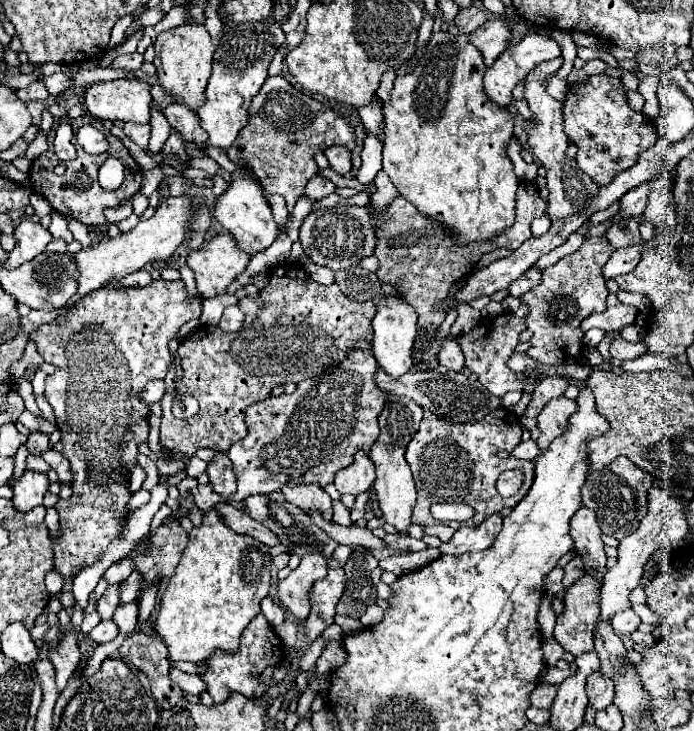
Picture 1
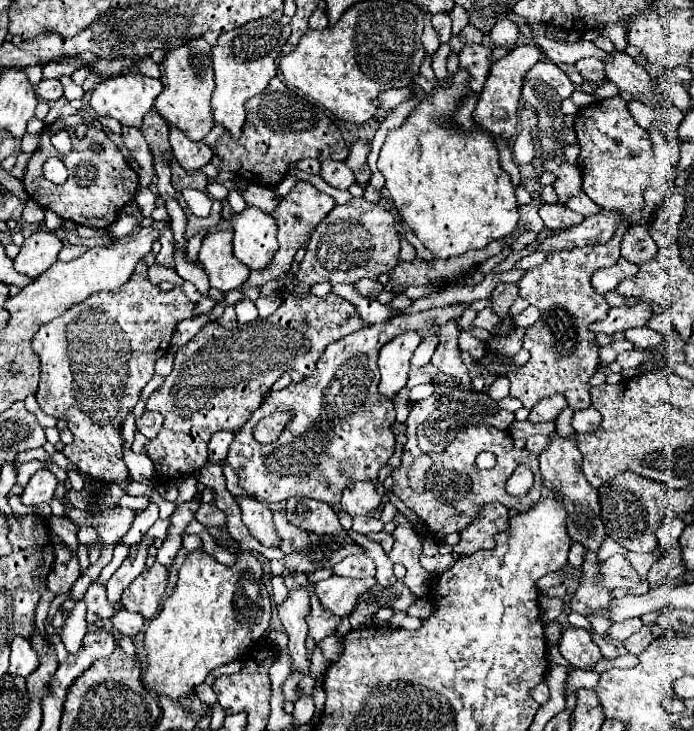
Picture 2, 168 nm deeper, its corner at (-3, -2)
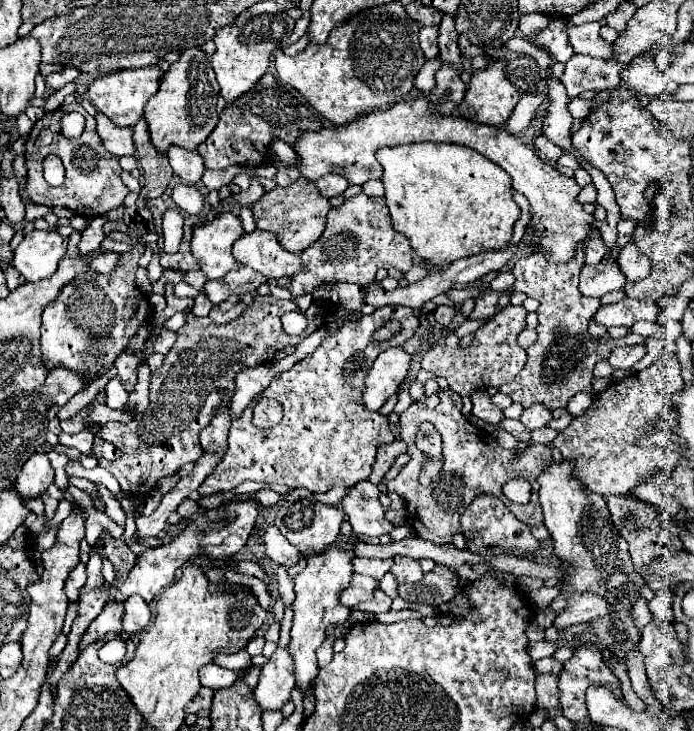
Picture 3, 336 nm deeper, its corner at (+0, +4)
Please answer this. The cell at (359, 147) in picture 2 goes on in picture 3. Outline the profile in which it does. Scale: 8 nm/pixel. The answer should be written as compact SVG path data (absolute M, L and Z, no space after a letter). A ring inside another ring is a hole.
M416 97L410 101L400 101L386 111L372 111L356 121L342 127L322 127L320 131L304 131L294 143L294 151L298 155L298 163L294 165L300 175L312 183L316 183L322 175L342 173L350 185L364 185L370 179L382 177L382 165L376 161L376 151L388 145L404 145L418 141L444 141L470 147L496 165L500 165L512 179L512 187L516 193L522 193L530 203L530 223L526 227L520 249L522 251L544 251L546 259L552 263L566 263L574 257L578 243L590 237L594 229L596 217L594 213L586 213L584 205L576 201L582 187L562 175L558 169L542 161L536 151L510 135L508 131L492 125L480 125L474 121L466 121L462 117L440 117L430 111L430 103L424 97Z

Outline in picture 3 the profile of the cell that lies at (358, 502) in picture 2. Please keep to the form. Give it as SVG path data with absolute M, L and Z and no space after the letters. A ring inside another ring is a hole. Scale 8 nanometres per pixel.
M360 481L346 493L342 509L350 519L350 525L356 535L380 537L390 533L398 525L384 517L384 507L378 501L378 493L378 487L370 481Z

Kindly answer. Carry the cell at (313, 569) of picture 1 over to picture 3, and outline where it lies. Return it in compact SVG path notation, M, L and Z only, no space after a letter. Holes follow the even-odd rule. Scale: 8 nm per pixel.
M276 649L270 661L262 667L260 683L254 689L254 701L264 711L278 711L290 699L294 689L294 663L288 649Z

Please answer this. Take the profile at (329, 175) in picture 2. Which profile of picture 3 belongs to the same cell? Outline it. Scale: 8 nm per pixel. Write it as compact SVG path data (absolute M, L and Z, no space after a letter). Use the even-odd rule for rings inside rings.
M330 173L330 175L326 175L326 177L322 177L322 179L316 181L318 193L324 195L326 199L342 195L346 191L346 187L348 187L348 181L340 173Z

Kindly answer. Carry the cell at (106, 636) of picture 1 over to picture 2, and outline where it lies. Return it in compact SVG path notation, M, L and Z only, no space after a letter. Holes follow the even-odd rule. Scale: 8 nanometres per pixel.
M119 609L113 617L111 617L111 625L115 627L115 631L119 635L129 635L129 637L135 637L141 627L143 627L143 617L139 613L131 613L131 611L125 611L125 609Z

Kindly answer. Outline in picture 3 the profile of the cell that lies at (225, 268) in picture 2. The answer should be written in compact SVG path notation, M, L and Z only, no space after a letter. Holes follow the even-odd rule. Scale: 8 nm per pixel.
M222 213L192 229L190 251L208 279L222 279L228 271L240 269L240 263L232 257L232 245L242 235L242 221L236 213Z

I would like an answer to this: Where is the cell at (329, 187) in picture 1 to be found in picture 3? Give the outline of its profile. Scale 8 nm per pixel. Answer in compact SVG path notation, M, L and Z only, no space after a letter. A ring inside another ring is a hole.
M300 177L290 187L276 187L270 193L264 193L252 207L256 227L262 231L272 231L278 237L278 243L292 253L302 253L310 247L326 227L326 215L330 211L330 203L326 197L318 195L314 183L308 183Z

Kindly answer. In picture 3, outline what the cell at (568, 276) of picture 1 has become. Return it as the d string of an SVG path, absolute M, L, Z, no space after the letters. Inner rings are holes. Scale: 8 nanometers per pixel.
M578 245L578 251L568 263L550 263L544 259L542 251L534 251L532 255L520 257L512 269L516 283L514 291L522 291L528 297L540 301L538 307L538 341L528 349L528 361L524 369L512 383L500 387L502 393L510 395L514 403L528 409L534 403L546 405L550 411L566 407L570 397L580 391L592 391L592 369L598 361L608 359L610 351L626 345L642 345L644 337L636 333L628 333L620 339L594 339L588 333L588 321L600 309L600 301L594 297L584 297L578 291L578 273L584 267L584 245Z

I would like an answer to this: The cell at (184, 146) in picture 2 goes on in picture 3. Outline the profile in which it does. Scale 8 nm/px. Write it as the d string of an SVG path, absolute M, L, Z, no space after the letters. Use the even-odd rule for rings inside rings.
M174 145L168 149L168 159L174 169L174 175L178 175L182 181L188 181L188 185L200 181L204 173L204 161L196 151L186 151Z

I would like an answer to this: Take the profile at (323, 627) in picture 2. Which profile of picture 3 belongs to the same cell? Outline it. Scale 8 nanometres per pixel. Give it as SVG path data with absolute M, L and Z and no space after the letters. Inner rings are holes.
M354 533L350 537L340 537L340 545L330 545L324 553L312 555L312 559L308 559L306 569L300 571L294 579L296 601L292 605L294 619L292 619L292 629L290 629L292 641L288 645L288 651L294 659L296 687L300 689L302 695L306 695L312 689L312 683L318 675L316 649L326 639L326 627L342 625L350 615L350 609L340 603L340 593L350 585L350 579L354 575L352 559L354 559L356 541L358 537Z

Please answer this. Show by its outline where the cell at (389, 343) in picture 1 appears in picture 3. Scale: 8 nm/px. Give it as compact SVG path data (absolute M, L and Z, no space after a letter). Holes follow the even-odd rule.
M402 347L386 349L380 353L364 379L362 403L368 411L380 411L390 395L396 393L400 381L410 369L410 355Z

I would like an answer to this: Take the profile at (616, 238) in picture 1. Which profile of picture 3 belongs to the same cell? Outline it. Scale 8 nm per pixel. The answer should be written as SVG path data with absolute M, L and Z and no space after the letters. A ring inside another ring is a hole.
M634 241L626 243L620 249L618 265L620 265L622 273L626 275L628 283L636 283L636 281L644 279L646 275L650 275L650 259L636 247Z

